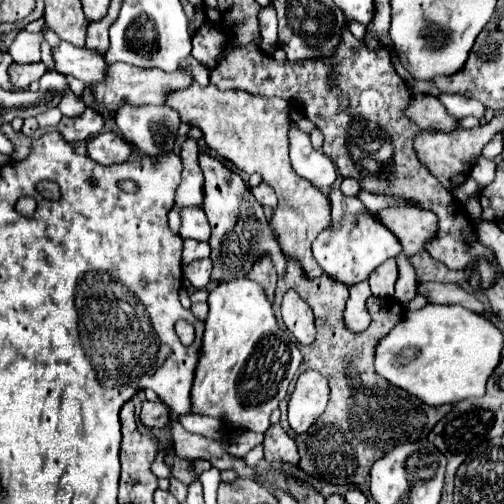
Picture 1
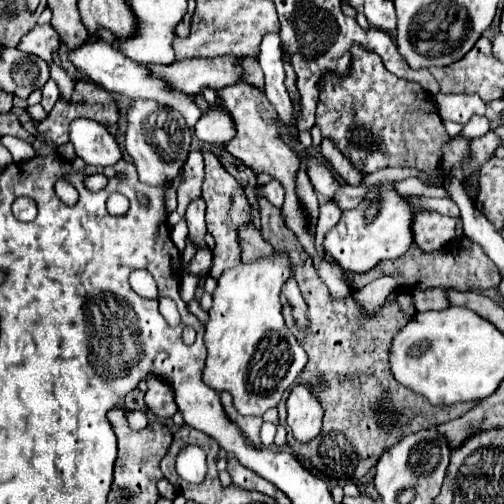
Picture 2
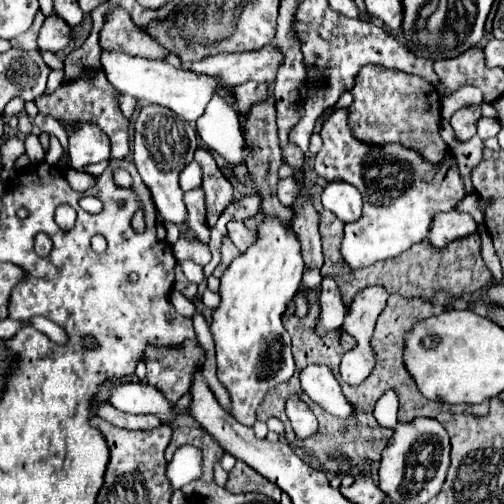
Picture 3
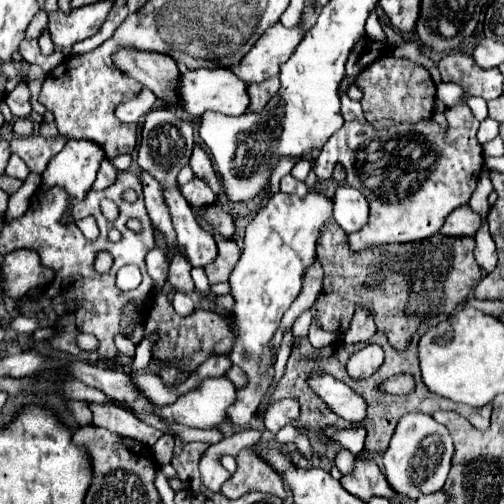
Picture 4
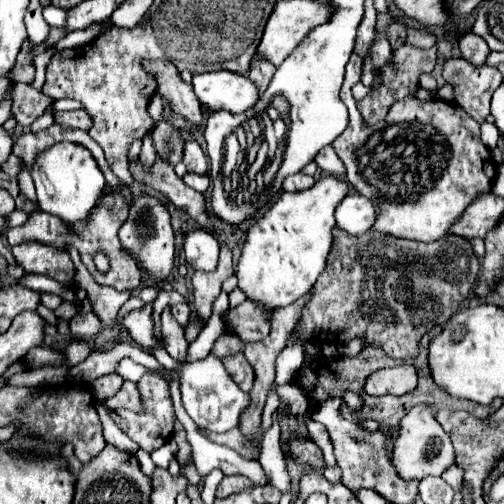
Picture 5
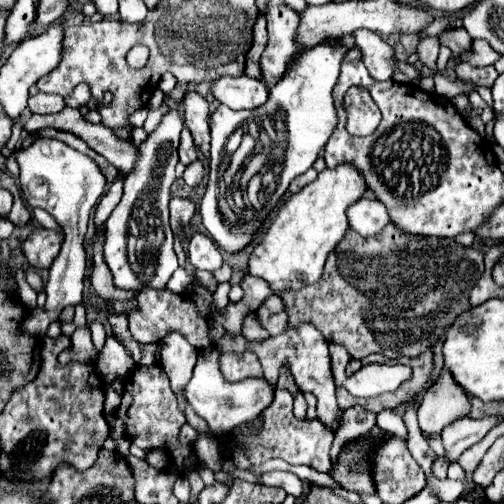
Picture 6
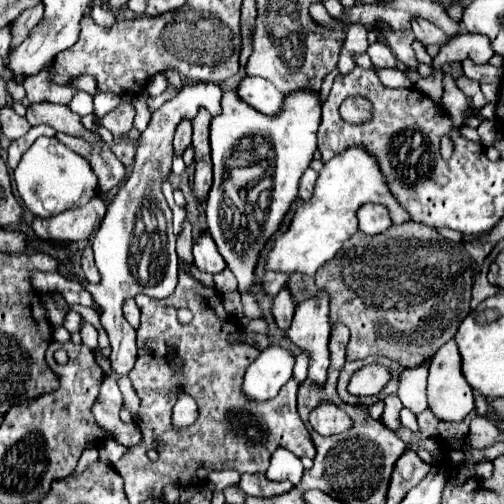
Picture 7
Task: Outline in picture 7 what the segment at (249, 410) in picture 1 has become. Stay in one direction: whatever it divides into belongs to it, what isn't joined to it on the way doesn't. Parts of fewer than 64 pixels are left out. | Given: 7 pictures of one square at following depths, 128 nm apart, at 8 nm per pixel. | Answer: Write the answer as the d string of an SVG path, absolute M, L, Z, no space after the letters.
M350 148L340 152L340 156L334 156L324 168L320 170L320 176L314 186L314 194L308 202L302 202L300 208L296 208L292 222L284 234L280 234L266 260L266 272L284 272L284 274L302 274L302 276L314 276L316 270L332 260L332 256L340 250L340 246L352 238L352 234L358 230L356 224L356 210L364 202L382 202L386 208L390 208L390 216L394 224L402 224L408 220L408 214L400 204L396 204L396 198L388 192L384 178L380 176L380 168L376 168L376 162L368 152L362 152L364 148Z

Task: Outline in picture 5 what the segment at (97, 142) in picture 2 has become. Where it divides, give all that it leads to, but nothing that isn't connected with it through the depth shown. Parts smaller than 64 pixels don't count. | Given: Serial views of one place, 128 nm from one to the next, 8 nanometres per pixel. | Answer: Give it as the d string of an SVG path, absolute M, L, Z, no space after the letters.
M60 142L54 144L48 152L42 152L36 160L36 168L32 168L32 178L36 184L40 210L56 214L66 222L82 220L106 186L104 176L90 150L74 142Z

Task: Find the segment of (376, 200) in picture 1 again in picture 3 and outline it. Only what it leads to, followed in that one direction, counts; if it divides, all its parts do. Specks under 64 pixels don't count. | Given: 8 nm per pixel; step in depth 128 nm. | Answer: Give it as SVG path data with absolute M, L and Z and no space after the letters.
M470 194L466 196L464 200L460 200L454 210L460 210L460 212L468 212L472 214L478 222L482 222L482 214L484 214L484 202L480 198L476 198L476 194Z

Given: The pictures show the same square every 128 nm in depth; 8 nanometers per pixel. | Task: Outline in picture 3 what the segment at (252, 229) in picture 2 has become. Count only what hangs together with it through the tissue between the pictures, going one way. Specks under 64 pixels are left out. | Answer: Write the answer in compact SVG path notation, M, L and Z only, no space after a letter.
M230 222L230 224L228 224L228 236L230 236L230 240L236 244L236 248L238 248L240 252L246 252L246 250L258 240L256 234L258 234L258 232L246 228L244 222Z

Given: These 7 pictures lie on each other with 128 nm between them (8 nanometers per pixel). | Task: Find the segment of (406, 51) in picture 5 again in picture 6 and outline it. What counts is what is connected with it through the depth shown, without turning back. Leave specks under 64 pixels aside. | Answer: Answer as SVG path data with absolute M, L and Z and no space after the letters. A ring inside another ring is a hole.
M422 38L416 46L416 54L418 54L418 60L428 66L428 68L436 68L436 58L438 58L438 48L440 48L440 42L438 38ZM356 86L346 92L344 106L348 108L348 132L356 136L372 134L380 124L380 108L372 100L368 90L358 90Z

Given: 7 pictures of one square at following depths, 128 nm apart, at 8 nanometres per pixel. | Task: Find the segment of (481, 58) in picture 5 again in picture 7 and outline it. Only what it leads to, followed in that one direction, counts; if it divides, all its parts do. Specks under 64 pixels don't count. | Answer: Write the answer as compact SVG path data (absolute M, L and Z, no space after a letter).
M414 20L412 22L412 32L414 32L416 40L422 42L424 46L428 46L428 44L444 46L444 44L448 44L452 40L452 36L448 36L446 32L442 32L434 24L430 24L428 20Z

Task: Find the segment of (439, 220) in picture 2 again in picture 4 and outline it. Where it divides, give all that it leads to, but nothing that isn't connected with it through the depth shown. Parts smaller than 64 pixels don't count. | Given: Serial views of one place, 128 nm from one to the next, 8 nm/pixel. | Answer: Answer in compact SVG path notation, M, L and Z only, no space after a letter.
M460 206L448 214L440 234L442 236L474 236L480 226L480 216L470 206Z

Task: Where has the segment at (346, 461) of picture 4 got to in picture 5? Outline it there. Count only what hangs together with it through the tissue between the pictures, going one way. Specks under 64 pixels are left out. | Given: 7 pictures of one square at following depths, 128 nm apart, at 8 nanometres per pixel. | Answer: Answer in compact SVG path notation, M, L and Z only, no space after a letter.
M308 416L305 417L305 425L308 429L310 438L321 449L327 466L335 466L336 459L333 454L333 445L326 428L321 423L310 419Z

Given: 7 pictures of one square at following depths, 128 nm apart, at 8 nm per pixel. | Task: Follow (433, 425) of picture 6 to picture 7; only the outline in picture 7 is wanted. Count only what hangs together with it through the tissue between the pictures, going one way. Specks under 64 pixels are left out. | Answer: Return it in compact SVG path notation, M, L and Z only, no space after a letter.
M454 340L444 344L434 354L432 364L430 364L426 394L428 394L428 408L438 420L460 422L468 416L468 412L474 410L474 394L472 394L472 388L468 386L468 382L464 380L464 376L460 372L460 354L458 354L458 348L456 348Z

